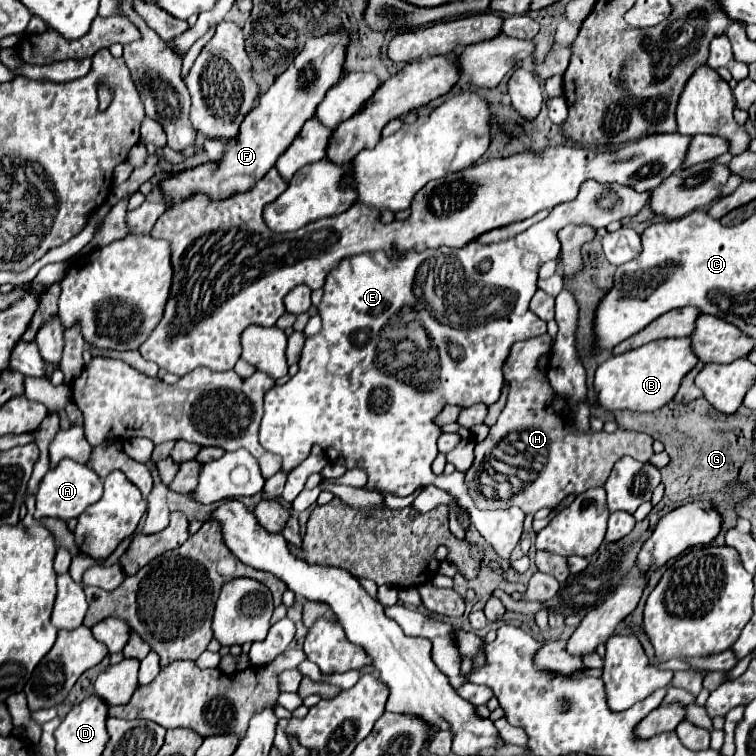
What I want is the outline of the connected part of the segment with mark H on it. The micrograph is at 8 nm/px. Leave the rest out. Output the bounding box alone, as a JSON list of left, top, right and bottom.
[466,333,654,515]

